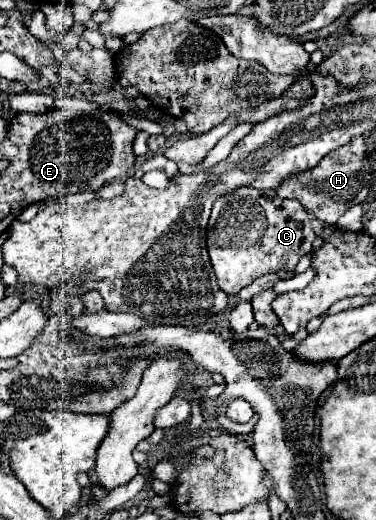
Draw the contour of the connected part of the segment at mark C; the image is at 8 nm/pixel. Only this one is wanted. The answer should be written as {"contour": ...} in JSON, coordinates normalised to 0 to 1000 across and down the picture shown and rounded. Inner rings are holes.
{"contour":[[[670,360],[628,363],[585,379],[553,429],[553,490],[580,537],[580,548],[606,567],[633,567],[638,556],[707,525],[782,521],[798,494],[830,483],[835,440],[824,410],[782,383],[745,383],[723,363],[686,367]]]}

